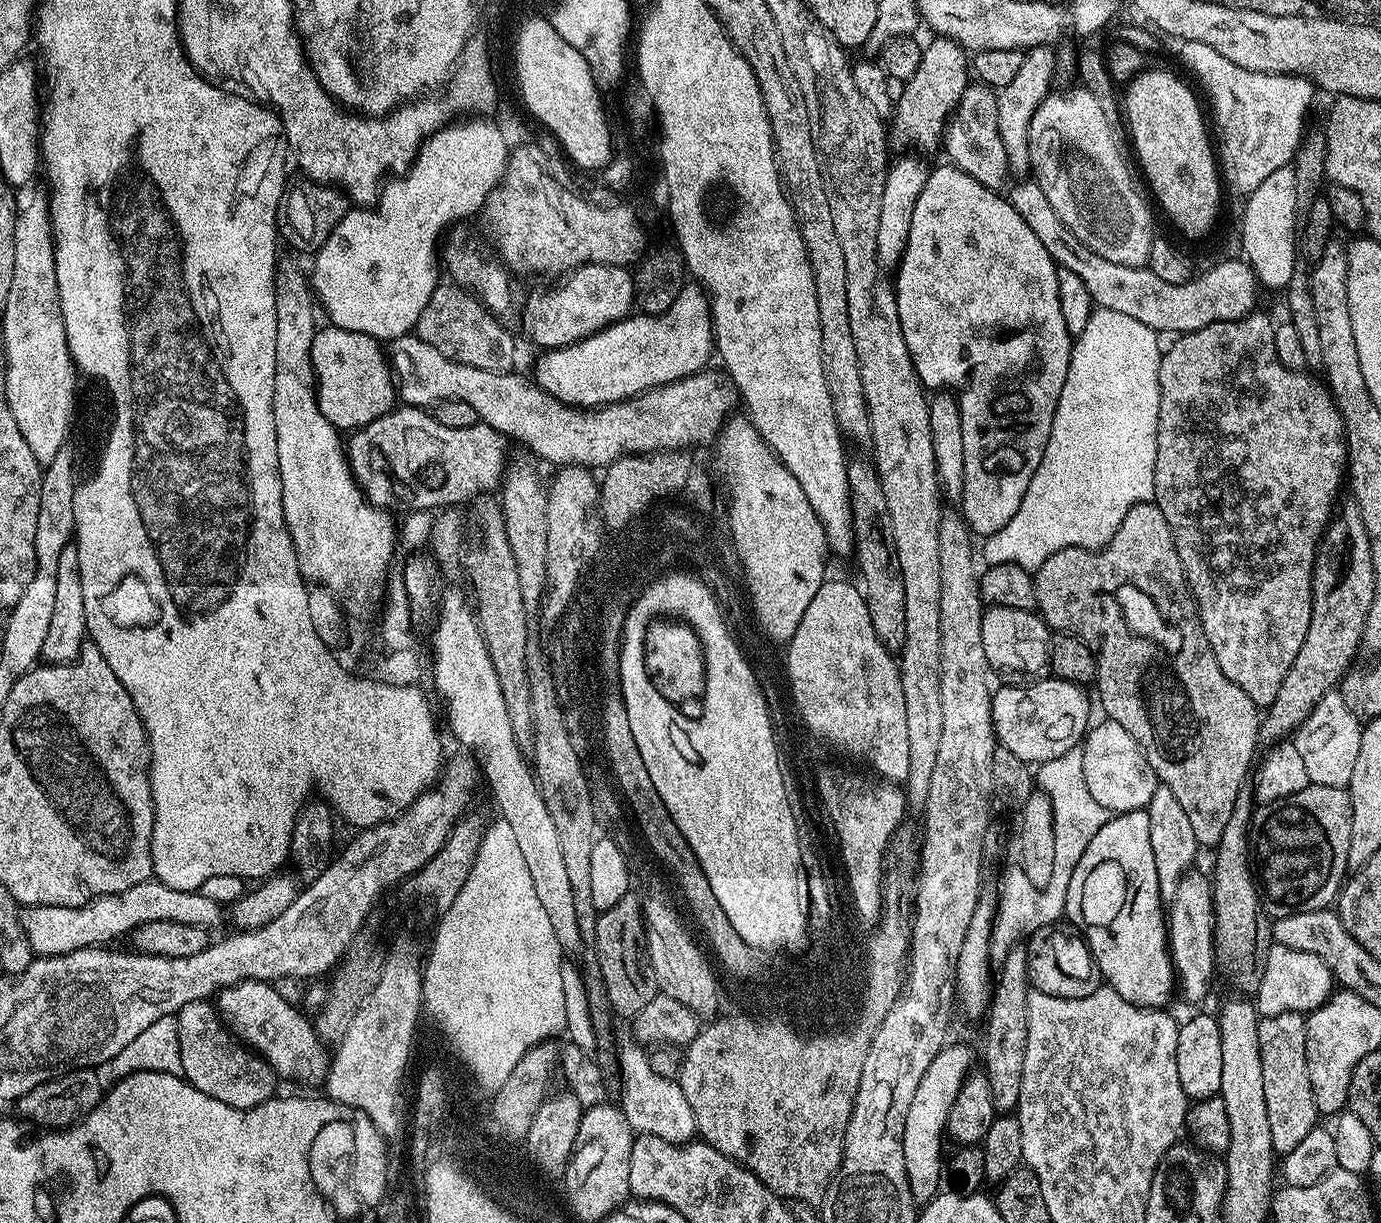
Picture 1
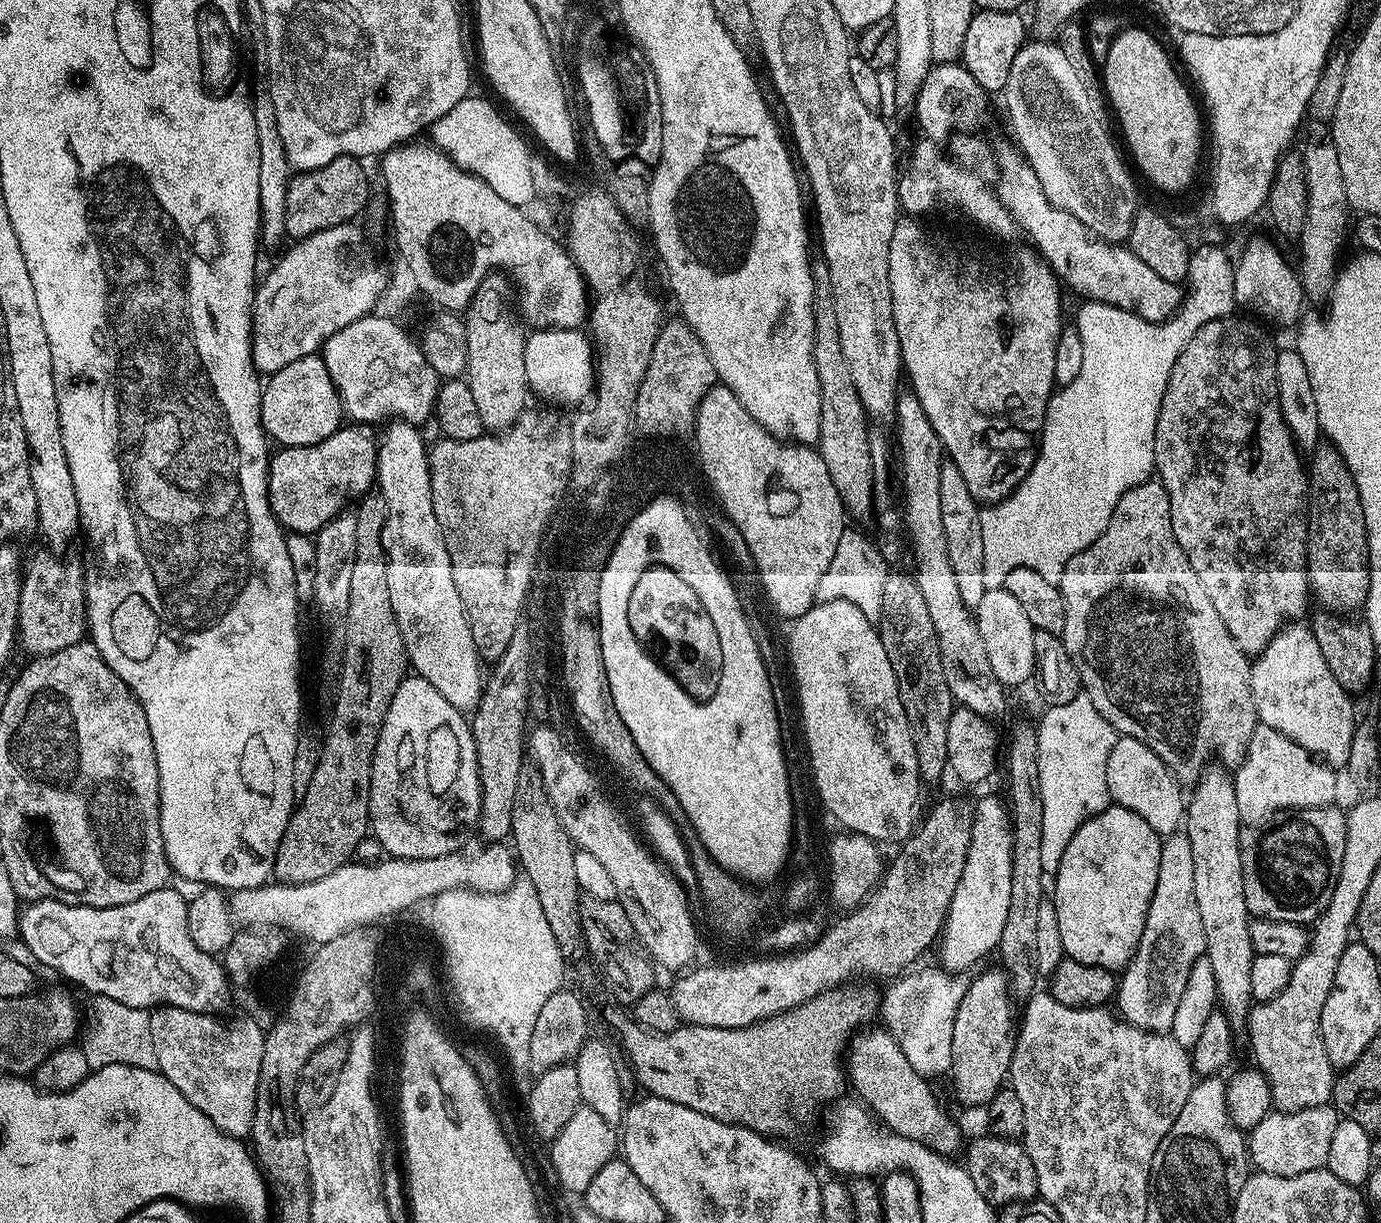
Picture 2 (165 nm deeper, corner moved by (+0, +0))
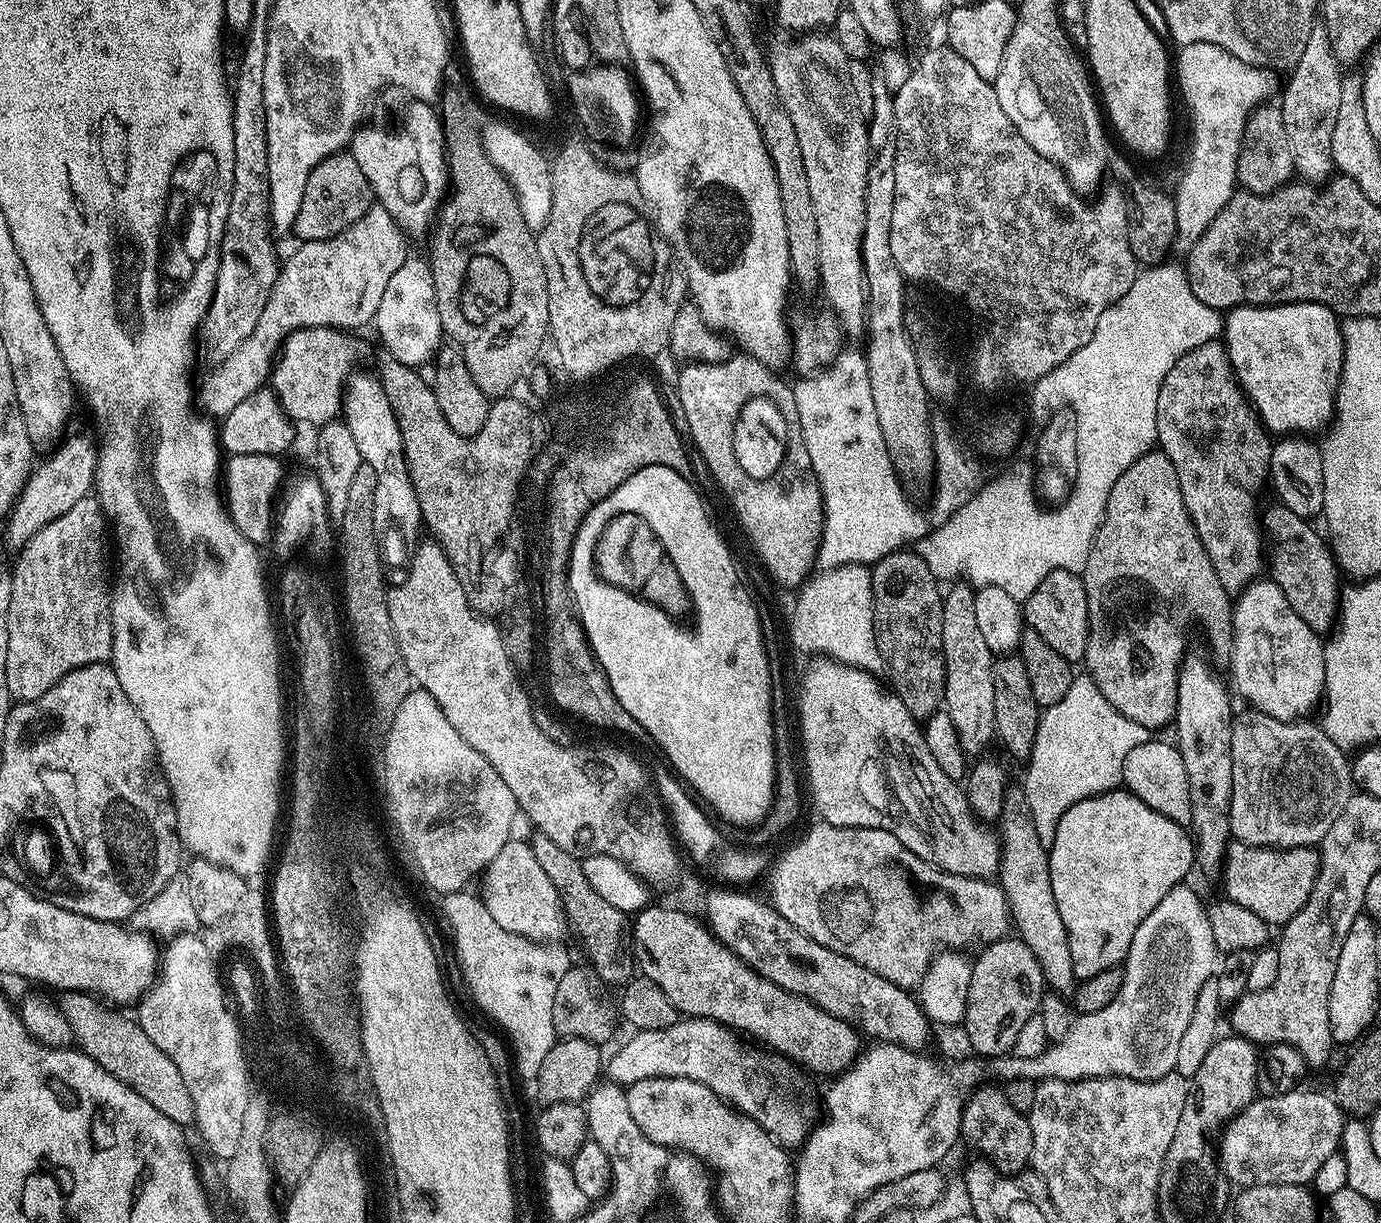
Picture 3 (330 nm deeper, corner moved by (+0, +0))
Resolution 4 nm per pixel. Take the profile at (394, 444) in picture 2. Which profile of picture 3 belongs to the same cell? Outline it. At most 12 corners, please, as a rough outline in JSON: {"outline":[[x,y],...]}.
{"outline":[[373,373],[344,386],[342,421],[401,535],[422,528],[398,420]]}

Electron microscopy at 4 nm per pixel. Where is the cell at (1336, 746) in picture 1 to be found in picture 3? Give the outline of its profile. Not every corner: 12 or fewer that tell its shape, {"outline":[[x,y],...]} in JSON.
{"outline":[[1271,578],[1232,606],[1245,705],[1300,722],[1324,694],[1321,637]]}

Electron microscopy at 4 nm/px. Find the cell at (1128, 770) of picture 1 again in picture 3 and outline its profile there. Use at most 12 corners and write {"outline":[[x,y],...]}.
{"outline":[[1150,738],[1122,784],[1150,810],[1191,825],[1190,778],[1175,743]]}

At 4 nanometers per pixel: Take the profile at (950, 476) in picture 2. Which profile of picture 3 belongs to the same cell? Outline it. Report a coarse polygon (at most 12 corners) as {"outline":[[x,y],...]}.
{"outline":[[975,591],[943,593],[943,707],[962,750],[994,740],[994,654]]}

